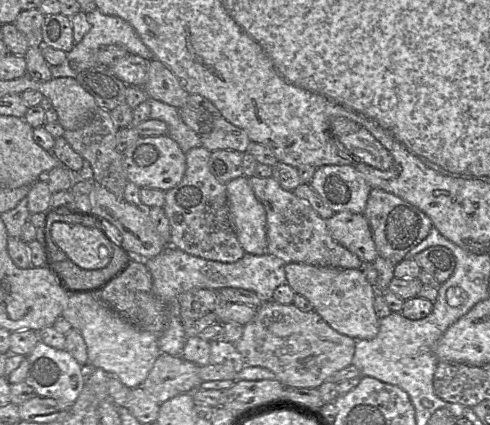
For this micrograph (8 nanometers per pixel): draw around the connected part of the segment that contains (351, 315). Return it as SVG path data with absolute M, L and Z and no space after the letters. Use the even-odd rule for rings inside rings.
M286 263L286 284L305 297L316 312L336 332L354 340L371 340L379 331L374 311L377 291L360 269L332 268L304 263Z

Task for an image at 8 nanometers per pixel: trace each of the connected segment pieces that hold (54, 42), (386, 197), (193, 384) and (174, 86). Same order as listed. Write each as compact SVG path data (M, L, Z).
M62 13L45 16L42 24L42 37L43 45L66 53L71 51L75 45L71 17Z
M380 188L371 189L363 214L370 225L378 256L393 265L407 258L407 253L418 245L433 227L431 219L417 207Z
M160 354L140 387L161 404L196 390L201 383L199 367L181 356Z
M157 59L150 62L148 76L143 87L149 98L178 109L187 105L190 95L182 87L175 74Z

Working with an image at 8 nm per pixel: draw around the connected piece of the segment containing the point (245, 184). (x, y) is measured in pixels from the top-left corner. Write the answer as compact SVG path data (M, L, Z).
M240 176L225 184L227 191L228 212L231 226L237 235L240 245L246 253L253 255L268 254L266 233L266 211L262 203L257 199L249 179Z

